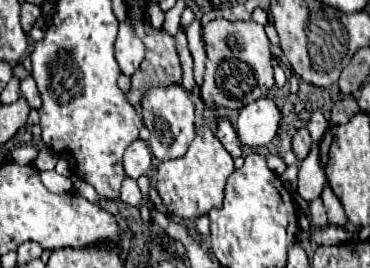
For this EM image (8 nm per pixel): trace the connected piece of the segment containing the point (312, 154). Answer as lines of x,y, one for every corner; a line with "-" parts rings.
313,147
309,151
307,159
301,161
301,167
299,167
299,189
297,189
297,193
307,203
311,203
313,199
317,199
321,195
325,183
327,183
327,177
325,177
325,171
321,167
321,161
319,161
319,149

